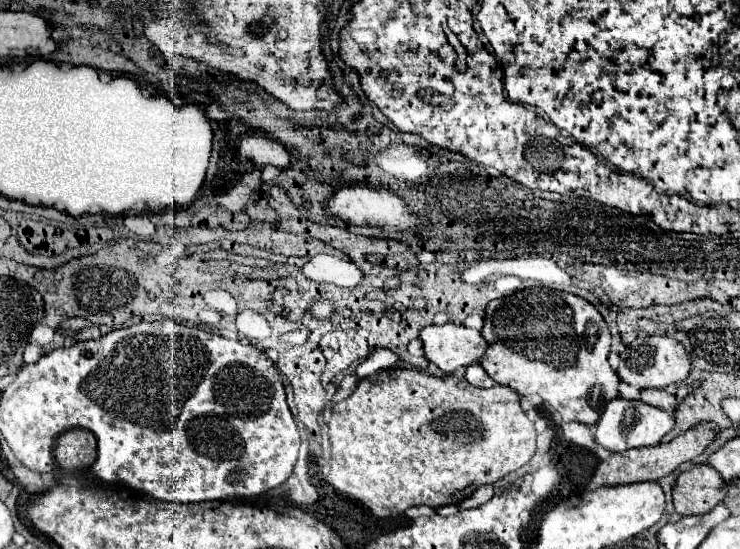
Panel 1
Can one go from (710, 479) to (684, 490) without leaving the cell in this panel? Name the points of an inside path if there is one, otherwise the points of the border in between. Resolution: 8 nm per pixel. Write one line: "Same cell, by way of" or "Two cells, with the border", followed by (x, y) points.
Same cell, by way of (696, 482)

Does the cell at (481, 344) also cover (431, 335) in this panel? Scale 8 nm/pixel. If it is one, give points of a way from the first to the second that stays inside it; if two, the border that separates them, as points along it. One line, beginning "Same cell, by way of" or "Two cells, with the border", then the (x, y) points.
Same cell, by way of (475, 352)

